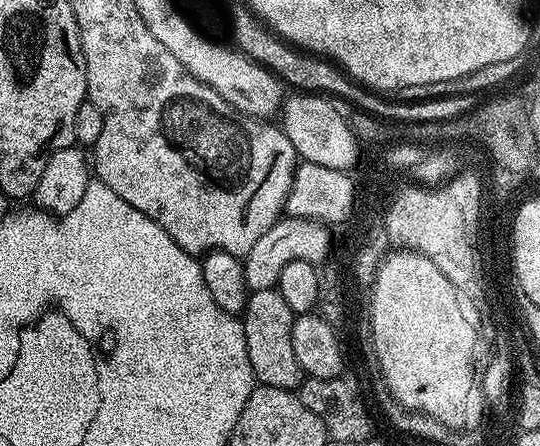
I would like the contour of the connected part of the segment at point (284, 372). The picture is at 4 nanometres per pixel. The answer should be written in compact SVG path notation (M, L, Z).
M277 288L253 291L247 296L240 320L244 327L244 343L248 347L248 363L252 363L254 380L258 385L294 391L302 384L302 368L300 363L296 363L296 355L292 355L292 323L295 316Z

